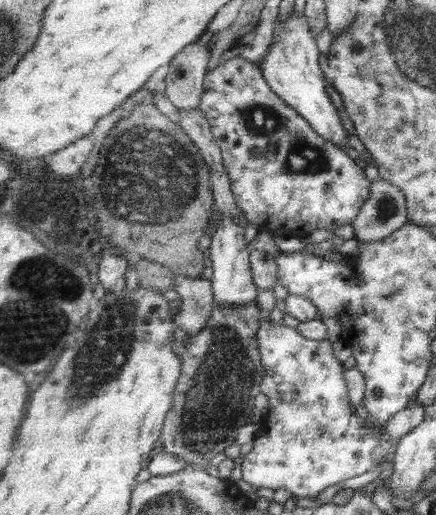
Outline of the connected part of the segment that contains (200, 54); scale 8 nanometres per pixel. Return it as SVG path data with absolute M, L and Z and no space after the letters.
M211 39L208 43L195 41L174 56L165 77L165 93L179 110L201 111L203 83L211 60Z

